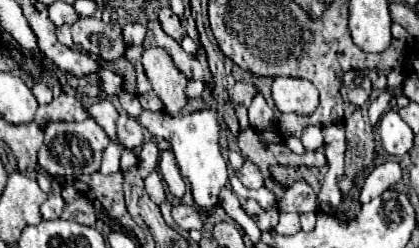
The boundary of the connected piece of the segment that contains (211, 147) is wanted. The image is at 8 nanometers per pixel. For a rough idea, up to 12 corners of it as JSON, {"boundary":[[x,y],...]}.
{"boundary":[[213,109],[139,123],[171,143],[195,205],[211,215],[227,185]]}

